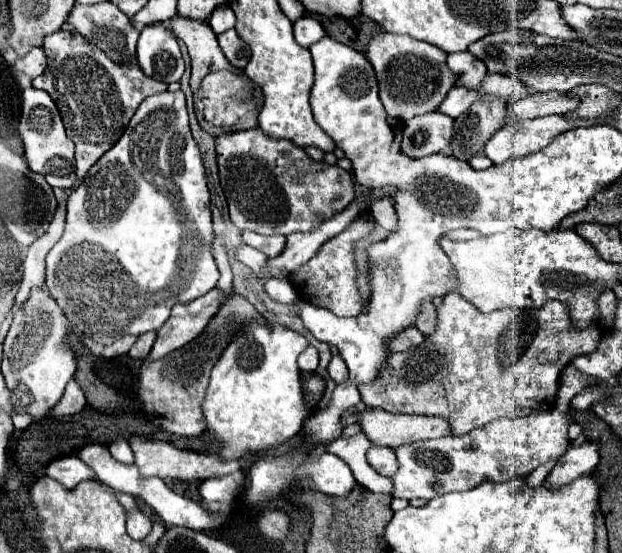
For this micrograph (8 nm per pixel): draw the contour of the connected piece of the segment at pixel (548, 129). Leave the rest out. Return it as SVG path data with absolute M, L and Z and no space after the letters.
M543 116L527 122L505 124L485 146L485 156L493 160L493 164L503 164L515 156L535 154L543 150L557 134L577 128L577 126L593 126L591 120L565 120L563 116Z

